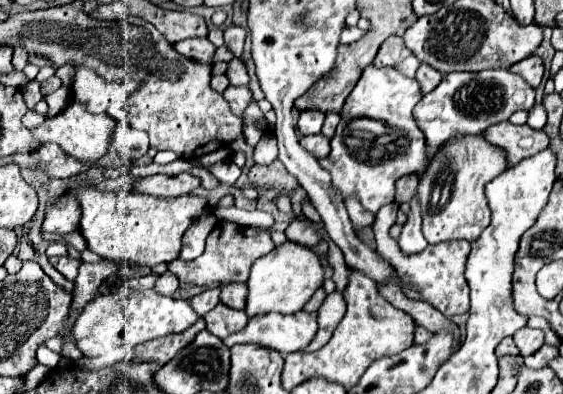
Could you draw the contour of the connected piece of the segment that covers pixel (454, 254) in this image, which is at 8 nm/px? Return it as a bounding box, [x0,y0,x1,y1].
[372,203,469,319]

